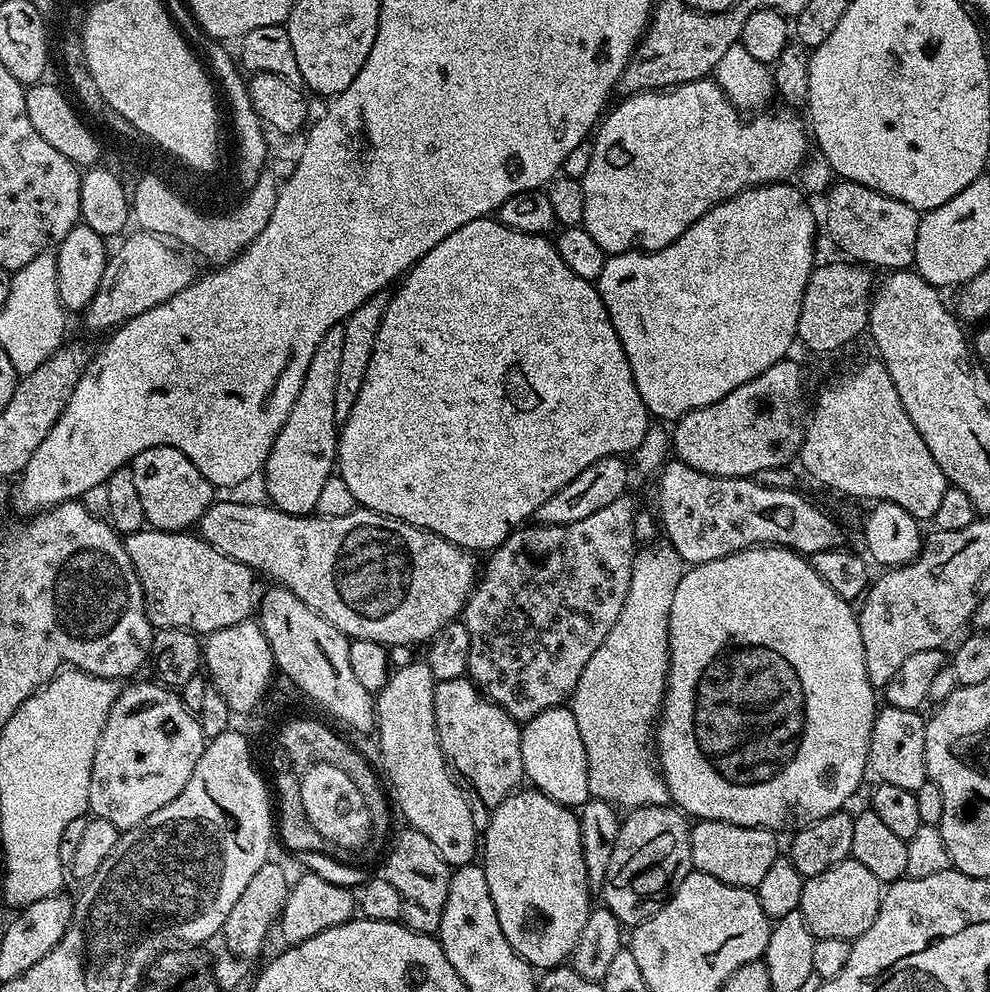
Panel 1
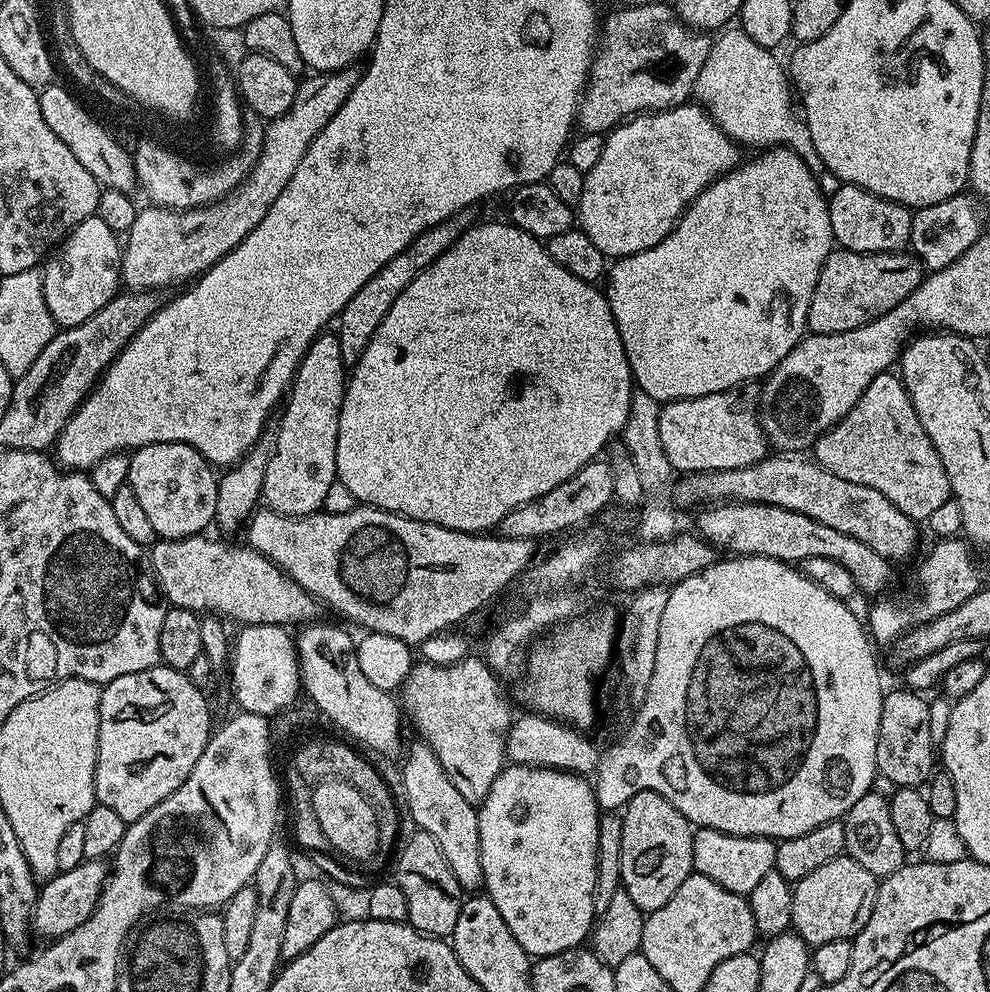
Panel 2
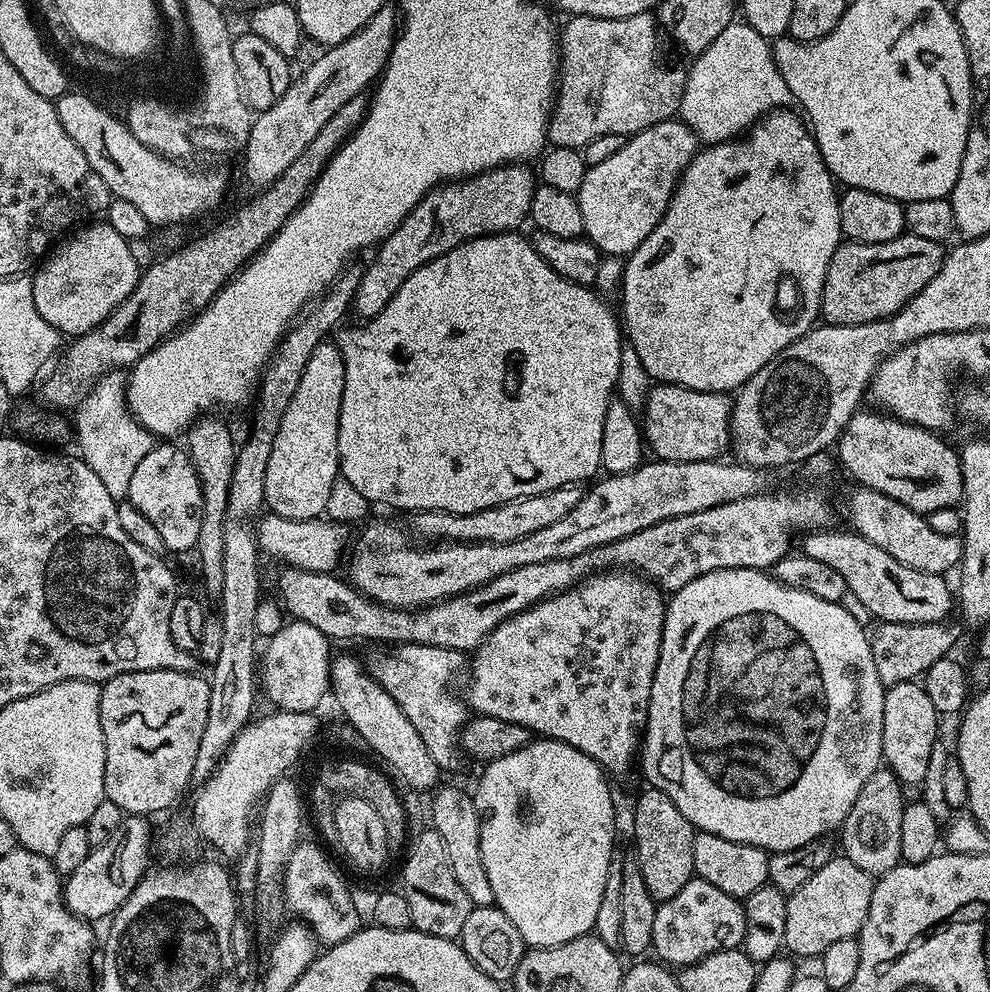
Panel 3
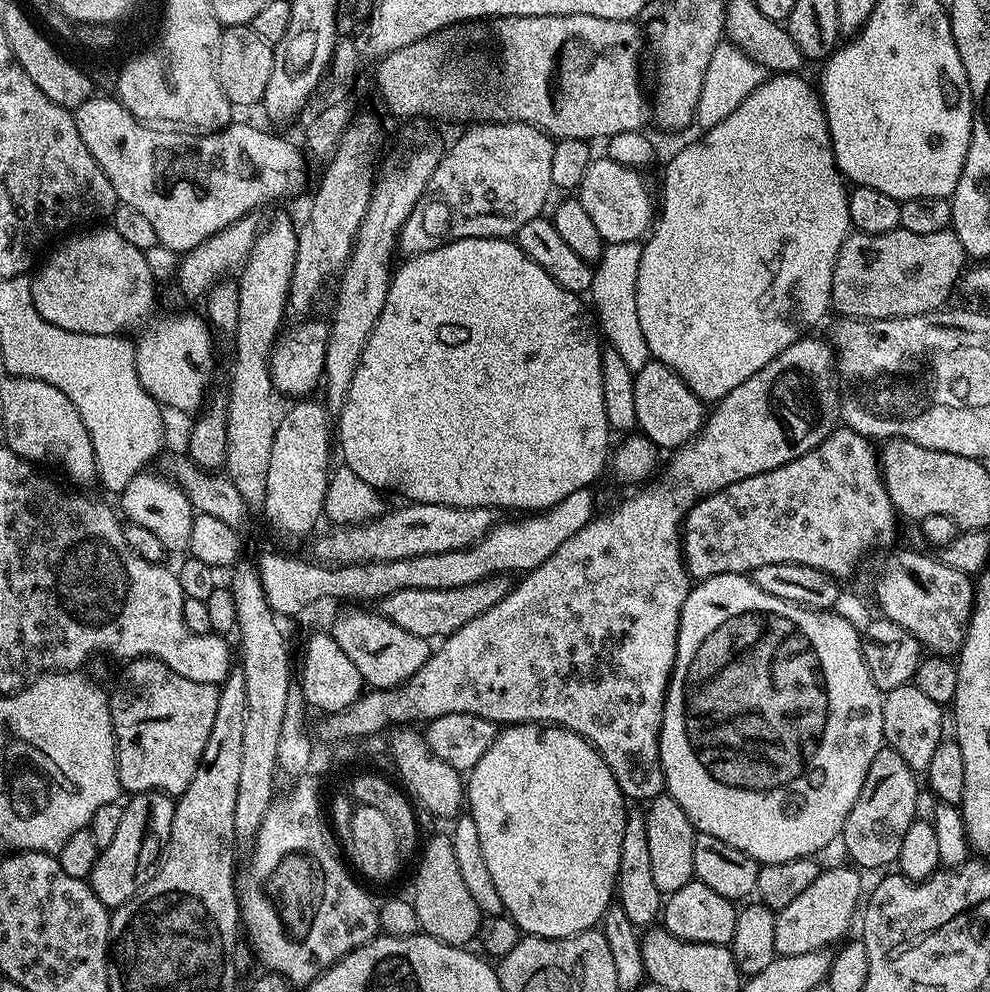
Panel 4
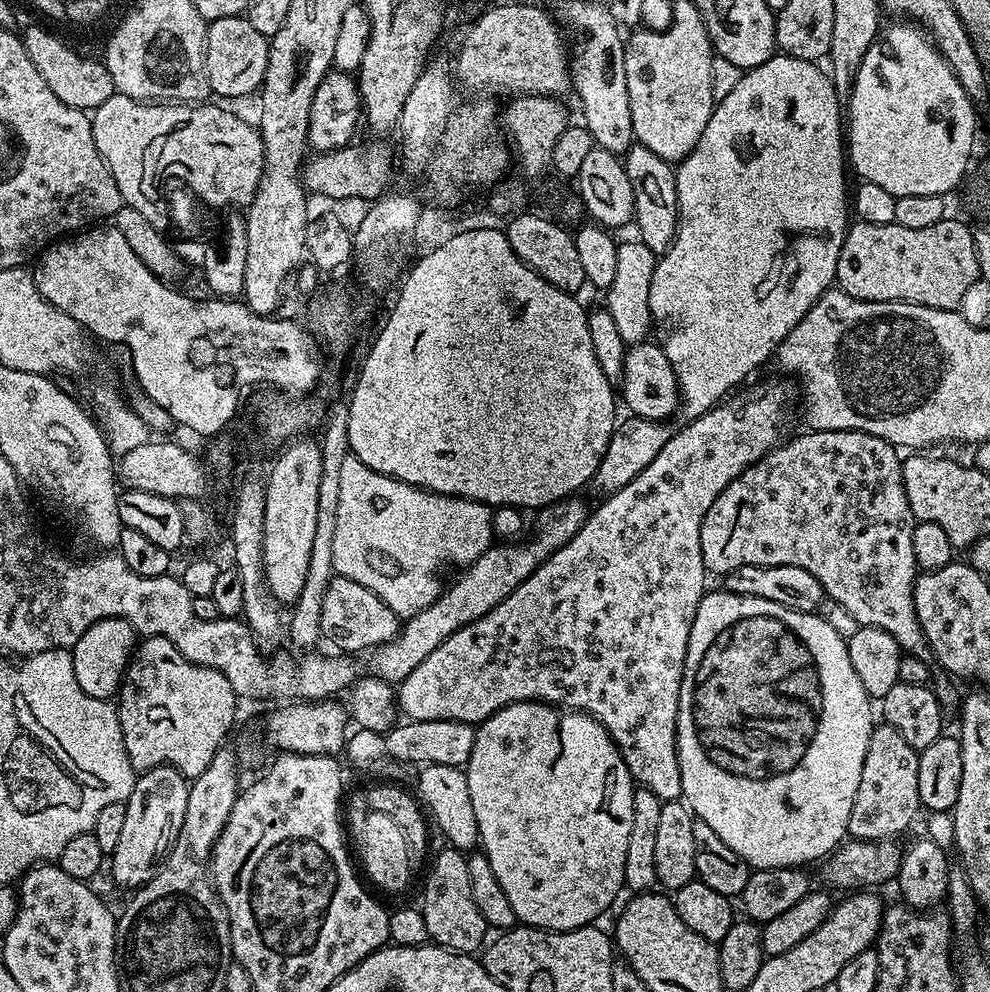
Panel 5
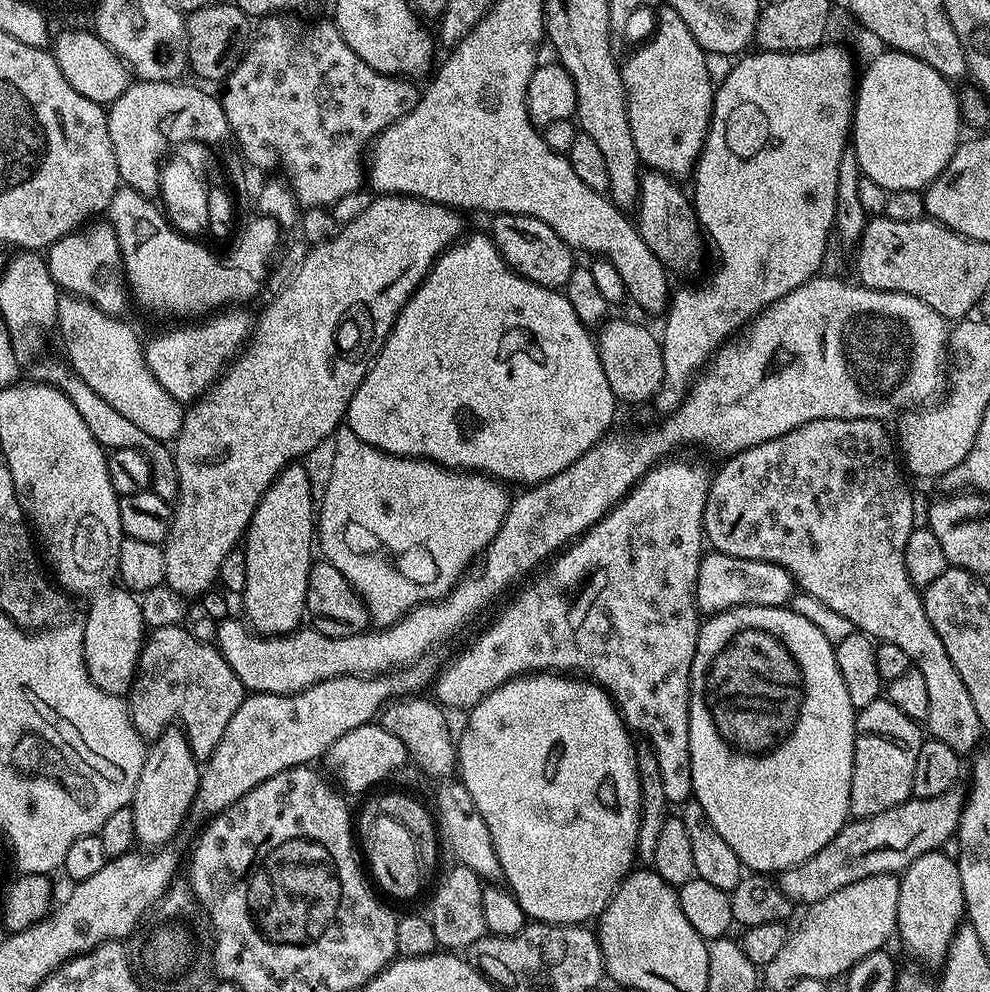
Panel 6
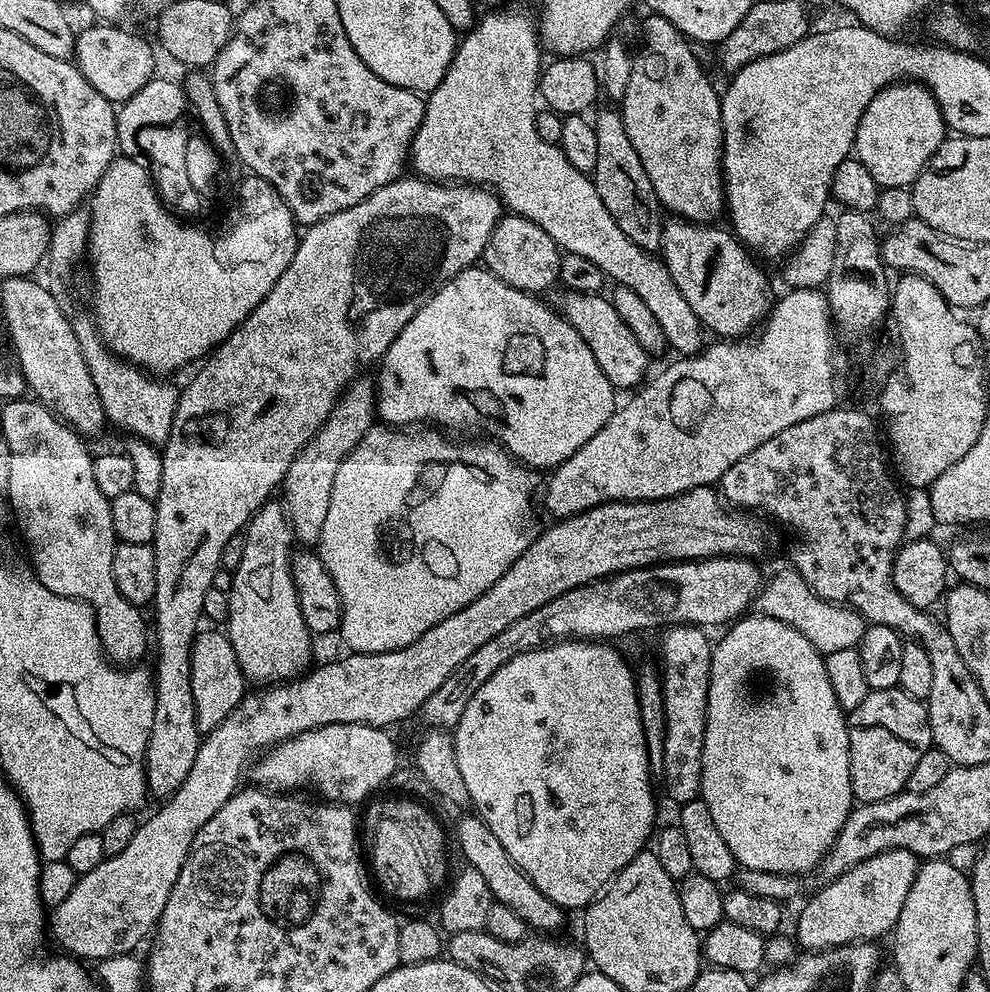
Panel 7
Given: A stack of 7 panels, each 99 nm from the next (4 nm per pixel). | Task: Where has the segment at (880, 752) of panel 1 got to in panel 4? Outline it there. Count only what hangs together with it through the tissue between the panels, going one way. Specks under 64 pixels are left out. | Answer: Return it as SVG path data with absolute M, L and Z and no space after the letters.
M909 682L884 693L882 726L887 747L902 754L906 766L910 766L917 774L927 773L930 758L934 758L934 750L938 750L945 735L944 720L946 724L945 709L938 702L933 702L928 695L922 694L915 683Z

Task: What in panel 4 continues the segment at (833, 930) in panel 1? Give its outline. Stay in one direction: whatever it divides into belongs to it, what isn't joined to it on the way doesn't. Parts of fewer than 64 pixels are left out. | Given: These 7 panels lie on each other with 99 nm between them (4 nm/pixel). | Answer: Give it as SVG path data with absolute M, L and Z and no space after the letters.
M825 867L818 874L818 878L814 878L813 884L807 890L802 890L802 894L794 898L794 902L790 902L790 906L776 913L774 946L777 956L819 952L827 949L829 947L827 944L840 939L843 941L849 935L847 934L848 927L851 926L855 916L857 919L865 888L863 882L860 881L859 874L861 873L855 867L847 867Z

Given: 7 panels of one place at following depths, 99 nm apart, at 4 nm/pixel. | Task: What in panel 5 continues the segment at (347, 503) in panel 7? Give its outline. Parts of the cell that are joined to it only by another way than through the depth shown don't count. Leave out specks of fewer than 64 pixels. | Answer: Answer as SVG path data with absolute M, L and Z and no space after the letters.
M350 454L339 475L333 542L335 575L350 578L378 594L396 616L413 616L442 595L440 571L447 564L467 566L492 547L492 514L489 505L477 500L443 496L378 474Z

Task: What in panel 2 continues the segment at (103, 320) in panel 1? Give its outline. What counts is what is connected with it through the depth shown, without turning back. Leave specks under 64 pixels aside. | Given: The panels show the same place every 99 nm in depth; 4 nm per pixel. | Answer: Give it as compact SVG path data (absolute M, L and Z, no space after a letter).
M349 66L339 72L312 74L309 77L309 80L299 81L288 113L265 127L260 157L252 165L250 175L223 200L199 208L173 210L147 206L137 211L134 226L130 226L122 244L120 278L125 289L133 292L161 290L167 284L199 277L223 256L233 252L244 241L246 234L250 234L250 230L266 218L266 210L274 206L274 198L278 198L286 182L294 178L294 170L298 170L298 162L302 162L302 154L306 154L310 142L314 142L326 122L338 114L354 90L358 72L355 67Z

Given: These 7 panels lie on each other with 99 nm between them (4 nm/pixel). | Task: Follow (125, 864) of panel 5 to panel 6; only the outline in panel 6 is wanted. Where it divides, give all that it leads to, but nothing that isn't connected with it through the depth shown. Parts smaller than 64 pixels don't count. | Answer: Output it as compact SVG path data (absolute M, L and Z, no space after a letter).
M165 727L157 736L160 737L153 744L147 745L130 805L134 814L136 839L141 845L144 843L143 847L148 850L167 845L164 843L175 834L184 815L189 815L192 802L196 799L196 787L202 771L179 727Z

